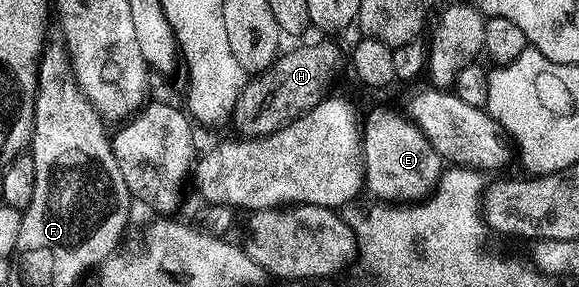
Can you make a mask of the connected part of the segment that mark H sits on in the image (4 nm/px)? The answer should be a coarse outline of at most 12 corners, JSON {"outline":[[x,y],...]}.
{"outline":[[334,41],[281,54],[232,114],[261,137],[317,105],[343,64]]}

